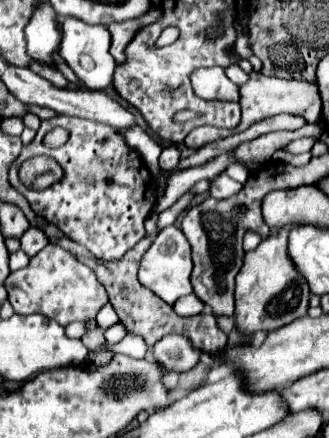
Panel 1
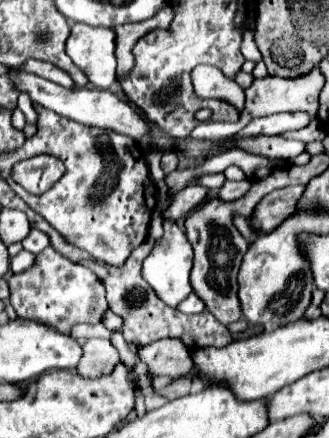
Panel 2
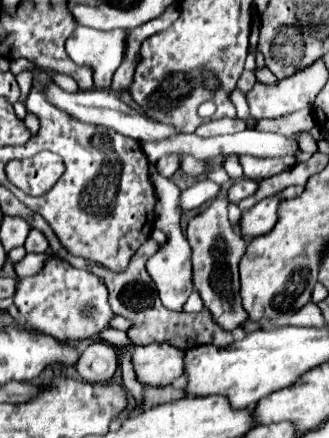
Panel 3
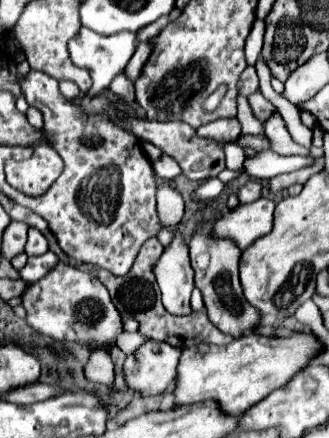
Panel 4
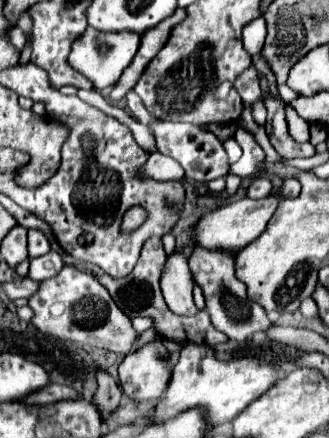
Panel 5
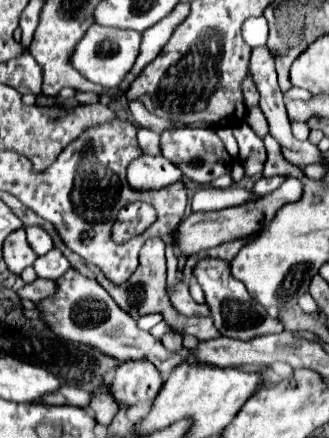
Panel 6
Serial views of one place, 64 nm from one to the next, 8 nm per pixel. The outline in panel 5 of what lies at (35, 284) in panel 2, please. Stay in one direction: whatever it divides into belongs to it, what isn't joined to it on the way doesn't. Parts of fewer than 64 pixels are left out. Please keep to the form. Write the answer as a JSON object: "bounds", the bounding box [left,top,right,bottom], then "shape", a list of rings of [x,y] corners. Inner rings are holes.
{"bounds":[28,266,144,356],"shape":[[[64,266],[58,276],[44,280],[40,292],[28,300],[28,306],[34,310],[34,326],[60,340],[92,344],[124,356],[144,346],[138,342],[138,332],[132,328],[130,318],[116,306],[108,290],[92,274],[80,272],[74,266]]]}

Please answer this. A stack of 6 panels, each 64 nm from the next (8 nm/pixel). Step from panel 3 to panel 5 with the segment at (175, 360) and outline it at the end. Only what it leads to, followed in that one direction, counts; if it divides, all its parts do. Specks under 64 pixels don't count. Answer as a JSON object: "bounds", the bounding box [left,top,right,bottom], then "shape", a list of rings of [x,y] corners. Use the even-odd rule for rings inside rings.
{"bounds":[118,340,170,400],"shape":[[[160,340],[156,342],[150,342],[148,346],[140,348],[138,352],[134,354],[128,354],[124,358],[124,362],[120,364],[118,368],[118,376],[120,376],[120,388],[124,390],[124,394],[130,398],[130,400],[160,400],[166,386],[168,386],[168,380],[170,380],[170,352],[162,346]],[[156,354],[162,354],[164,360],[160,362]]]}

